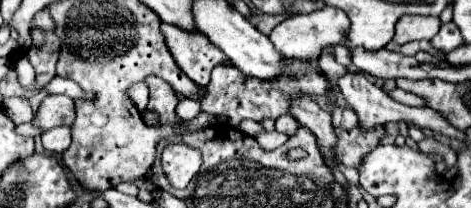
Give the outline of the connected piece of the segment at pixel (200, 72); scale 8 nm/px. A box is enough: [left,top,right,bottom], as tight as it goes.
[161,25,233,87]

